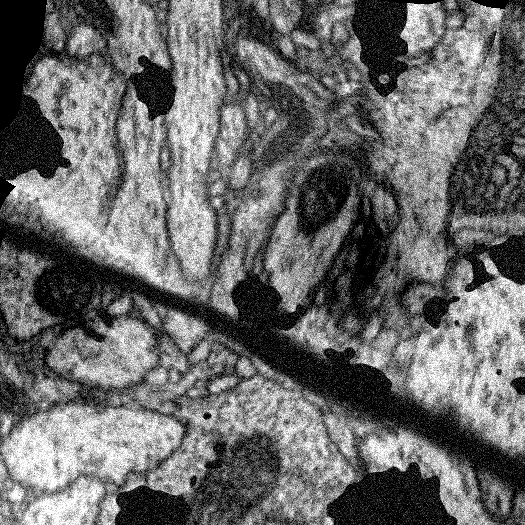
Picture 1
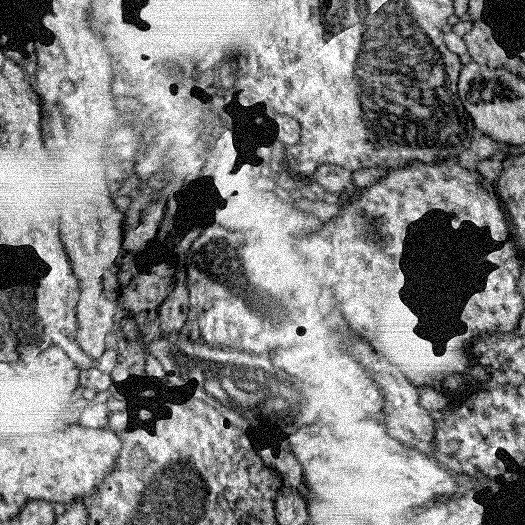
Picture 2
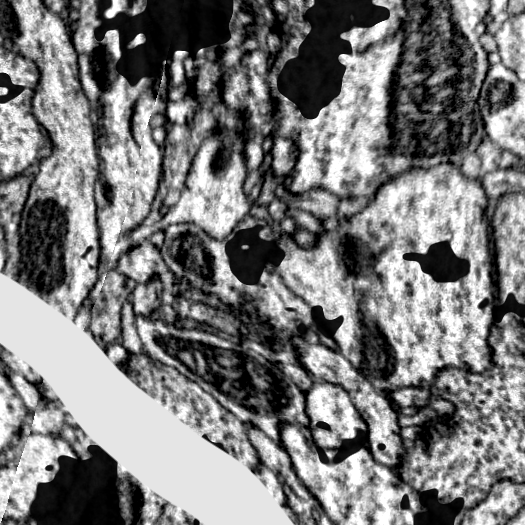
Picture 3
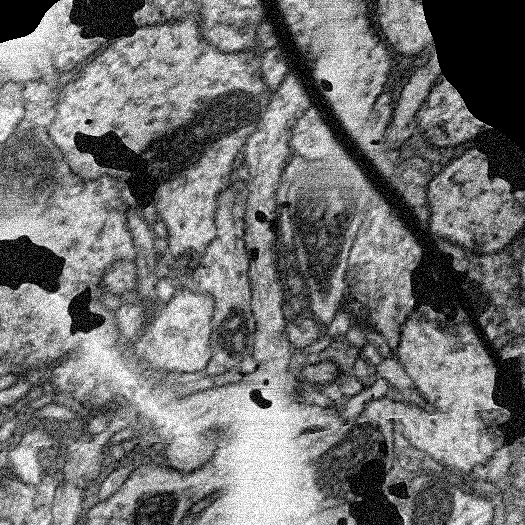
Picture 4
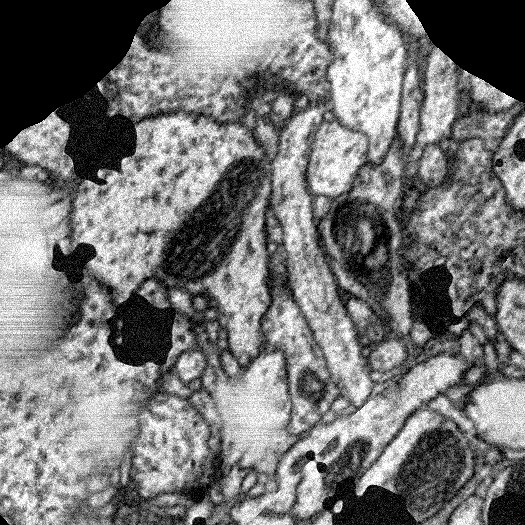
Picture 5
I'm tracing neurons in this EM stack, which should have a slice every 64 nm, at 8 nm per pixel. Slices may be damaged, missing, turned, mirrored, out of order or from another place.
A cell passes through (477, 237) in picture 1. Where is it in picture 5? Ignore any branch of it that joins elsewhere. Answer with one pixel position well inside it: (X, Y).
(180, 298)

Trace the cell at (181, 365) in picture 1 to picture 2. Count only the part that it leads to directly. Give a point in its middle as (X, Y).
(97, 381)

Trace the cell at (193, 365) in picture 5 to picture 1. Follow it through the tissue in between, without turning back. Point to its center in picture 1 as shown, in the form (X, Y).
(385, 211)

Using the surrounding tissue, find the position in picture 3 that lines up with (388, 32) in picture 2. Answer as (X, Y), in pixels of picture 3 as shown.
(430, 35)

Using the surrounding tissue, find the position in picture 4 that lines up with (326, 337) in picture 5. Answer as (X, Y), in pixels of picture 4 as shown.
(259, 294)

